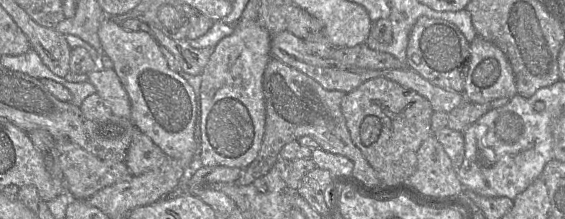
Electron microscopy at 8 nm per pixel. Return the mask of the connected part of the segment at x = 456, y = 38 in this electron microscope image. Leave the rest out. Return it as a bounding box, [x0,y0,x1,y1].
[406,17,470,93]

